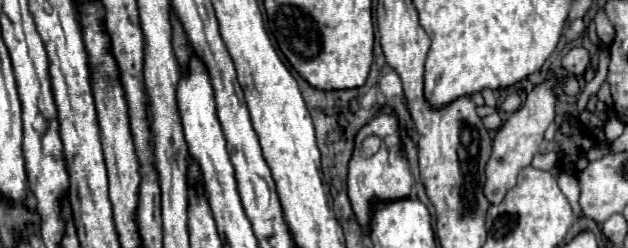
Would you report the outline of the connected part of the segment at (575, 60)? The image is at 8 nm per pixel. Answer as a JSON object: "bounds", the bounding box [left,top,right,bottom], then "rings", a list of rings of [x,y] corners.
{"bounds":[562,48,590,76],"rings":[[[572,48],[572,50],[562,58],[564,70],[570,72],[570,74],[574,74],[574,76],[584,74],[588,62],[590,62],[590,58],[588,58],[588,52],[586,52],[584,48]]]}

